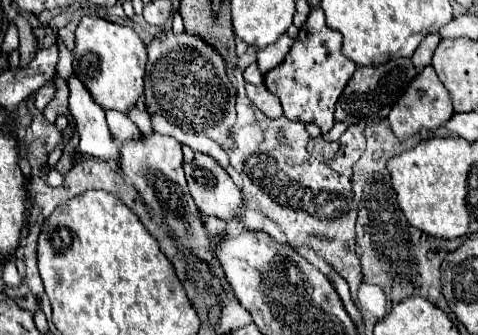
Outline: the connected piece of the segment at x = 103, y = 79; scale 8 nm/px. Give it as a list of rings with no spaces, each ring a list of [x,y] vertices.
[[[83,17],[75,31],[75,51],[73,51],[75,75],[89,89],[93,101],[101,109],[113,109],[127,113],[137,105],[145,89],[145,65],[147,47],[131,27],[109,23],[101,17]]]

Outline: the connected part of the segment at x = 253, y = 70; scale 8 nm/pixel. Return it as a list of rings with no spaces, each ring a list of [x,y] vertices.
[[[253,63],[253,65],[249,65],[249,67],[245,69],[243,77],[245,77],[245,81],[247,81],[247,83],[253,83],[253,85],[263,85],[263,73],[257,69],[257,65],[255,65],[255,63]]]

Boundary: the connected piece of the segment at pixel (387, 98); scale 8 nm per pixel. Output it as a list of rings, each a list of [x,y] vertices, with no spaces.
[[[395,59],[377,67],[357,67],[349,85],[337,101],[335,121],[345,121],[349,125],[369,125],[385,119],[393,105],[401,99],[401,93],[405,93],[405,89],[411,85],[413,77],[417,77],[417,73],[419,69],[411,59]]]

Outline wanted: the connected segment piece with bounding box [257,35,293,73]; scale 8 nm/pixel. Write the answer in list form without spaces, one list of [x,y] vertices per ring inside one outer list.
[[[283,35],[277,43],[265,47],[265,49],[259,49],[257,51],[257,65],[263,73],[267,73],[269,69],[275,69],[283,59],[285,59],[285,53],[289,53],[289,47],[293,45],[293,39],[289,35]]]

